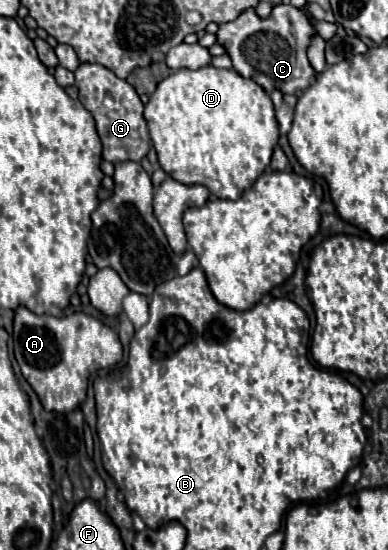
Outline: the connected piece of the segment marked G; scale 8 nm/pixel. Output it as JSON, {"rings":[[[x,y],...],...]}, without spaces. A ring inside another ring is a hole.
{"rings":[[[80,64],[74,76],[76,76],[76,86],[80,90],[80,102],[96,122],[96,130],[104,148],[102,158],[114,164],[126,160],[140,162],[150,150],[150,134],[146,128],[146,118],[142,114],[144,106],[134,86],[130,86],[126,80],[118,78],[112,70],[100,64]]]}

